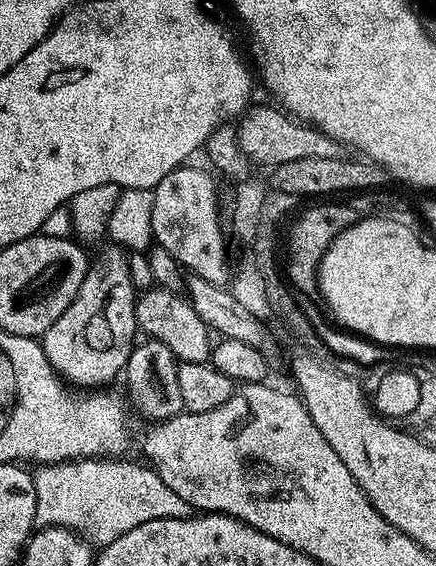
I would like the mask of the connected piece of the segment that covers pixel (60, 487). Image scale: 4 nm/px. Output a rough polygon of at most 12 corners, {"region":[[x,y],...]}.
{"region":[[118,456],[33,471],[34,521],[95,547],[191,517],[149,465]]}

